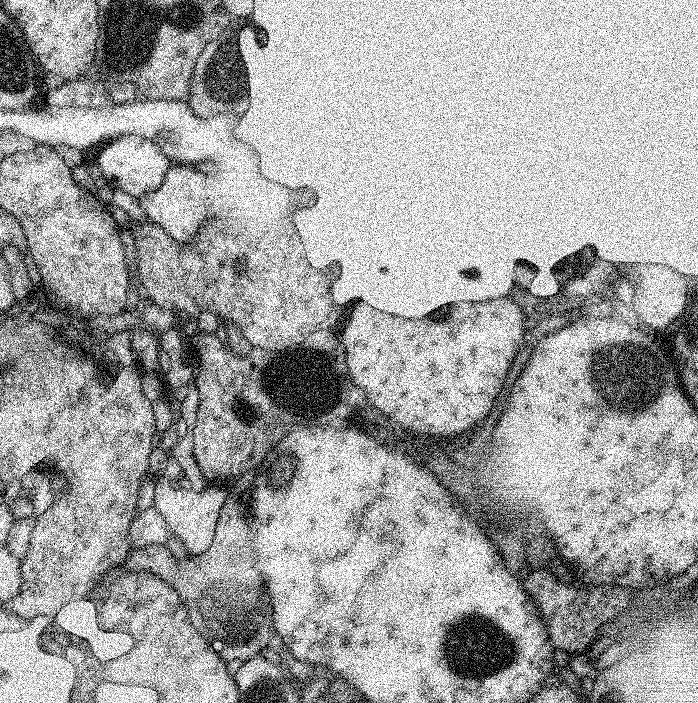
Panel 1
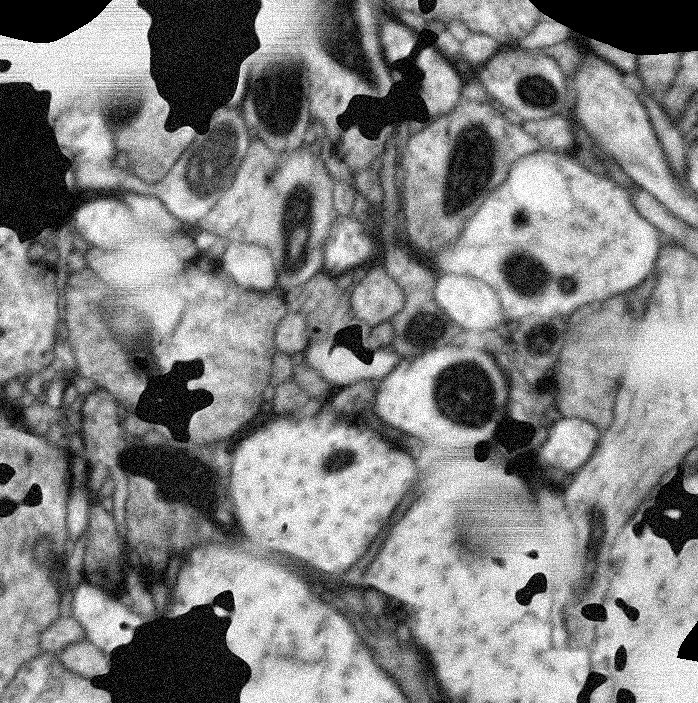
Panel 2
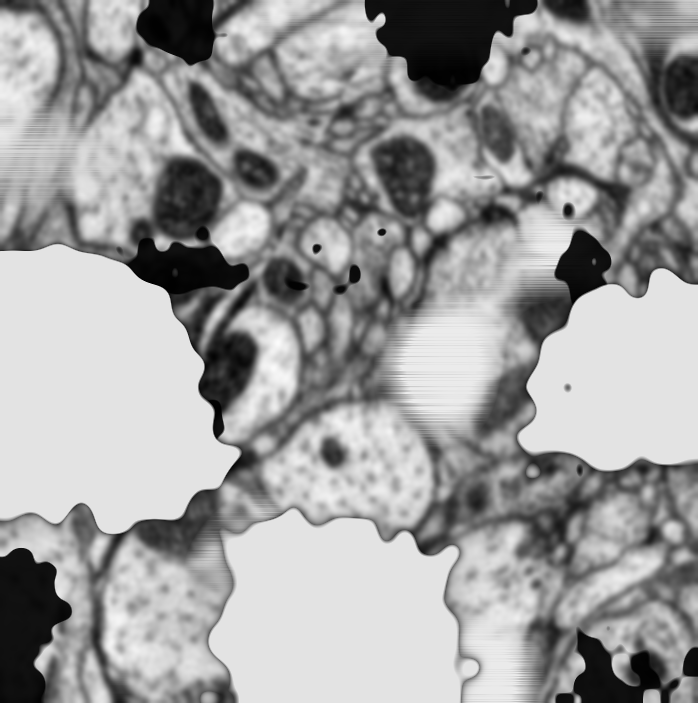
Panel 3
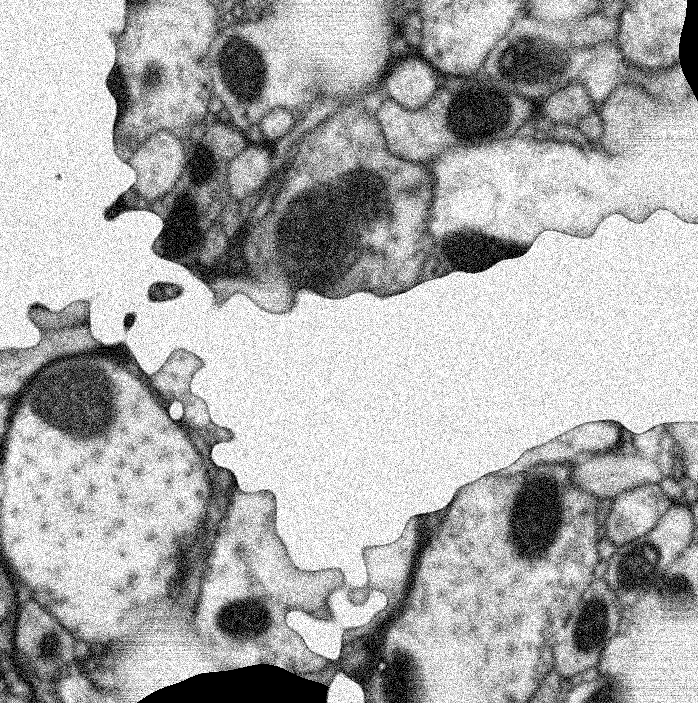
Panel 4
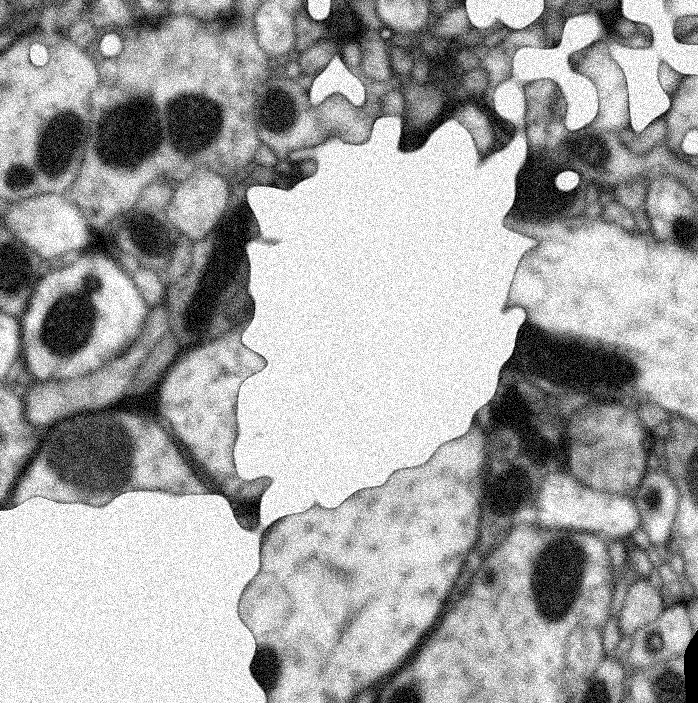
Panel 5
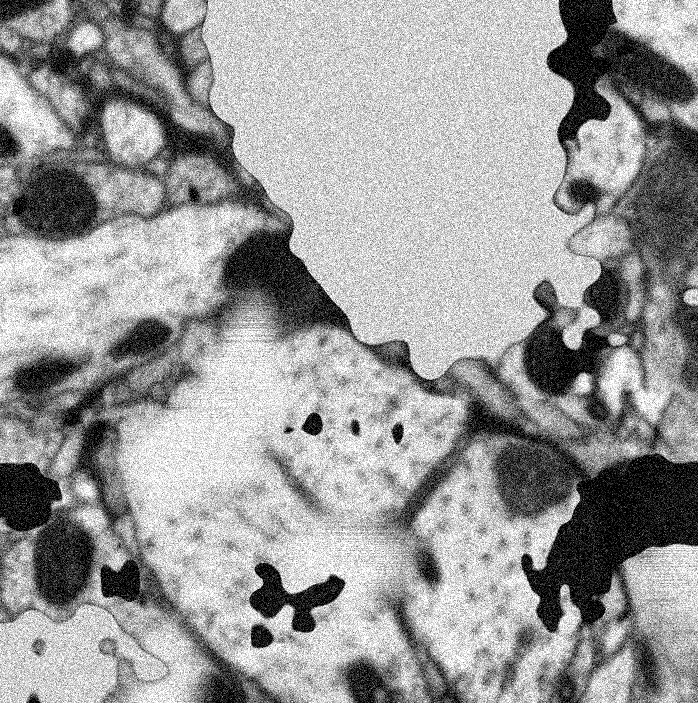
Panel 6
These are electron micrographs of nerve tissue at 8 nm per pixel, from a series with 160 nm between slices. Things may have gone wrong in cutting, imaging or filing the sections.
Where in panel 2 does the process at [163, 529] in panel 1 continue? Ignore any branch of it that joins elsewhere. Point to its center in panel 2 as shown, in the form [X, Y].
[67, 630]

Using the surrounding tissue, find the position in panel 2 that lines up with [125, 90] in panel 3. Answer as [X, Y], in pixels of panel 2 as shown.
[588, 171]

